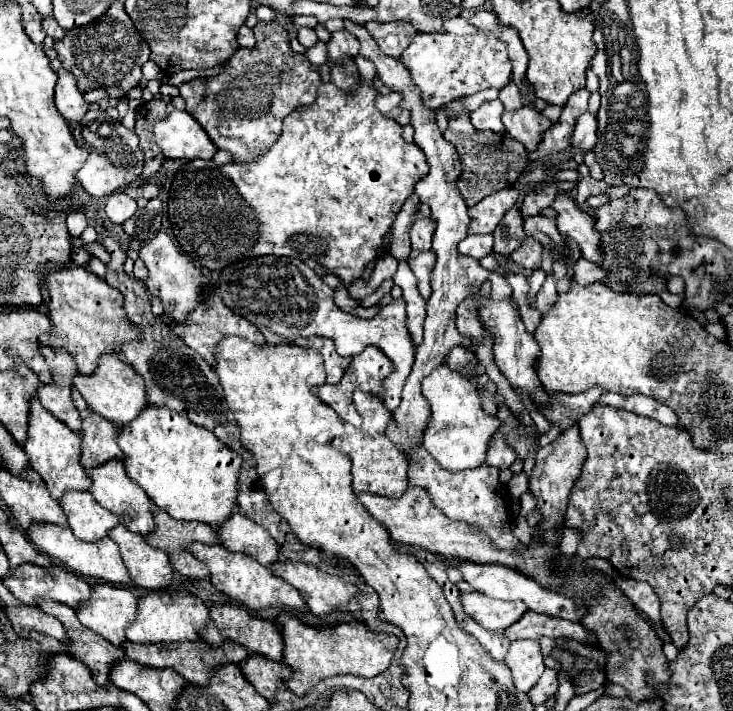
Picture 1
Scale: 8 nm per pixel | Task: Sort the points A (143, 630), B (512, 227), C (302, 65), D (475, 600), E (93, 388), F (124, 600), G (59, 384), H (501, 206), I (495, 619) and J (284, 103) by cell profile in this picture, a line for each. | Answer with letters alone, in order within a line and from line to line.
A
B
C J
D I
E
F
G
H

